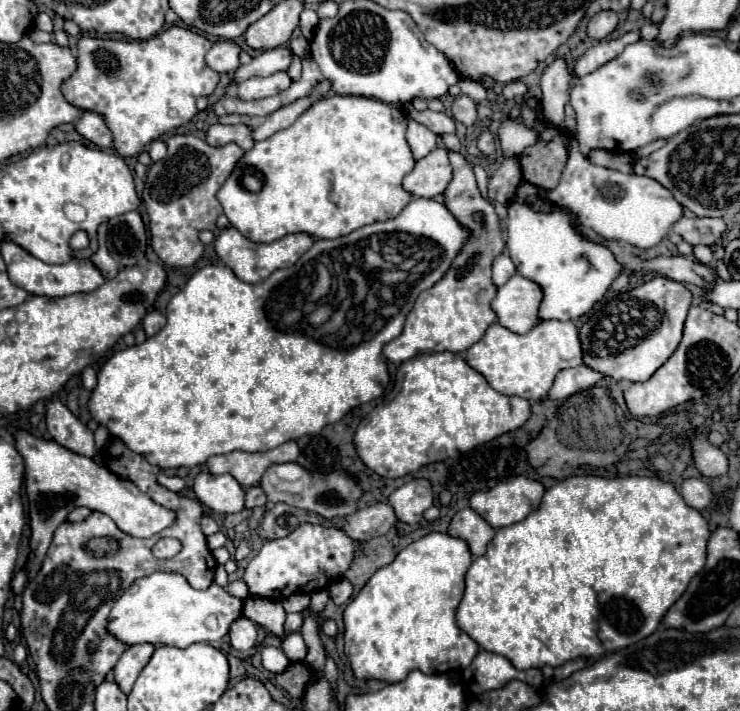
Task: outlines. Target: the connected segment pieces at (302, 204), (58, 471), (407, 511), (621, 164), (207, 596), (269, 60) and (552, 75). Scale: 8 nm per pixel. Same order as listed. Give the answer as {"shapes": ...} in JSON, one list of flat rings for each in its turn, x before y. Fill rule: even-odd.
{"shapes":[[[332,95,316,101,288,129,276,131,272,137,254,143,238,161,216,197,232,227,254,243,272,243,300,231,310,233,316,239,336,239,374,221,392,219,412,201,412,195,402,187,404,175,414,169,406,127,408,117,400,107,368,97],[246,169,252,169,254,175,262,179,262,189,258,193,252,193,242,185]],[[24,429,16,431,16,449,24,457,24,485,30,501,30,555,26,561,26,575,38,575,42,561,46,557,48,545,54,537,58,525,62,525,76,507,88,507,92,511,100,511,114,519,114,523,128,535,138,539,148,539,172,523,172,511,154,503,146,493,142,493,134,483,112,475,104,465,78,455,56,441,46,441,36,437]],[[426,479,410,481,398,487,388,497,388,503,392,505,398,521,404,523,418,523,422,519,422,513,432,505,432,501,432,487]],[[592,151,588,155,590,163,600,165,600,167,608,167,608,169,616,169,622,173,632,173,632,155,630,153,614,153,614,151]],[[156,571,148,577,136,579,116,601,116,605,110,611,108,619,108,633,114,635,118,641,126,645,136,645,136,643,152,643,152,645,170,645,170,647,188,647,192,643,208,643,208,641,218,641,222,639,230,625,242,615,242,601,228,595,224,587,218,587,212,583,208,589,198,591,192,589,186,577,180,573,162,573]],[[276,47,262,51,258,57,254,57,248,65,240,65,232,73,232,83,242,83,250,77,266,77,274,71,286,71,292,61,292,53,288,47]],[[556,57,550,65,544,67,540,77,540,89,544,93,542,111,548,123,564,129,564,107,570,101,570,81,572,81,570,65,564,57]]]}

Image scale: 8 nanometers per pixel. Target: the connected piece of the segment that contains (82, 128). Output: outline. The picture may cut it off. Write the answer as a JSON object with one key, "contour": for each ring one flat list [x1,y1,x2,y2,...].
{"contour":[[84,111,82,117,76,123,76,131,86,137,88,141,92,141,94,145,102,147,102,149,110,149,114,145,114,137,104,121,102,115,94,113,94,111]]}

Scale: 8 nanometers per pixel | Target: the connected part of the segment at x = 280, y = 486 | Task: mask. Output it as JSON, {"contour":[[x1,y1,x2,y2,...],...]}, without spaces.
{"contour":[[282,463,282,465,270,465,260,481,260,487,266,491,268,499,272,503,288,503,298,509,306,509,312,513,318,513,326,519,334,517,346,517,358,511,358,501,362,497,362,487,358,479,350,477,344,471,334,471,334,473,318,473,318,471,306,471,298,463]]}

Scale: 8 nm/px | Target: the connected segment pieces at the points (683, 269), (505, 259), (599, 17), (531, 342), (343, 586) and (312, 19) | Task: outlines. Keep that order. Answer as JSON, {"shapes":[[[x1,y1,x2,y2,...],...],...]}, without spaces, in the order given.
{"shapes":[[[582,229,582,233,596,241,596,243,602,243,606,247,610,247,616,255,616,259,624,265,624,273,614,281,614,291,624,291,624,277,628,277,628,271,656,271,672,281,680,281,680,283,692,283,692,285,698,285,700,289,704,291,712,291,714,283,716,283,716,269,714,267,708,267,708,265,702,265,698,261,692,261,684,255,676,255,676,257,656,257,652,261,642,261,638,257,630,257,626,255,618,245,614,245,612,241,602,241,600,235,592,233,592,231,586,231]],[[504,251,504,253,494,261,492,279,494,279,494,283,500,287,500,285,504,285,504,283,514,275,514,273,516,273,516,267,514,267,512,259,508,257,508,253]],[[600,11,588,19,586,35,588,37,608,37,618,25,618,15,614,11]],[[540,321,526,335,516,335,494,323,486,335,464,353,466,363,502,395,518,395,528,401,538,401,550,391,558,371,582,365,582,345,574,321]],[[342,577,330,585,330,597,334,599,336,605,346,605,352,597,352,591,354,591,352,583,346,577]],[[304,9,302,11,302,15,300,15,300,29,302,29,302,35,306,39,312,39,312,31,314,31,318,19,320,17,316,15,316,11,312,11,312,9]]]}

